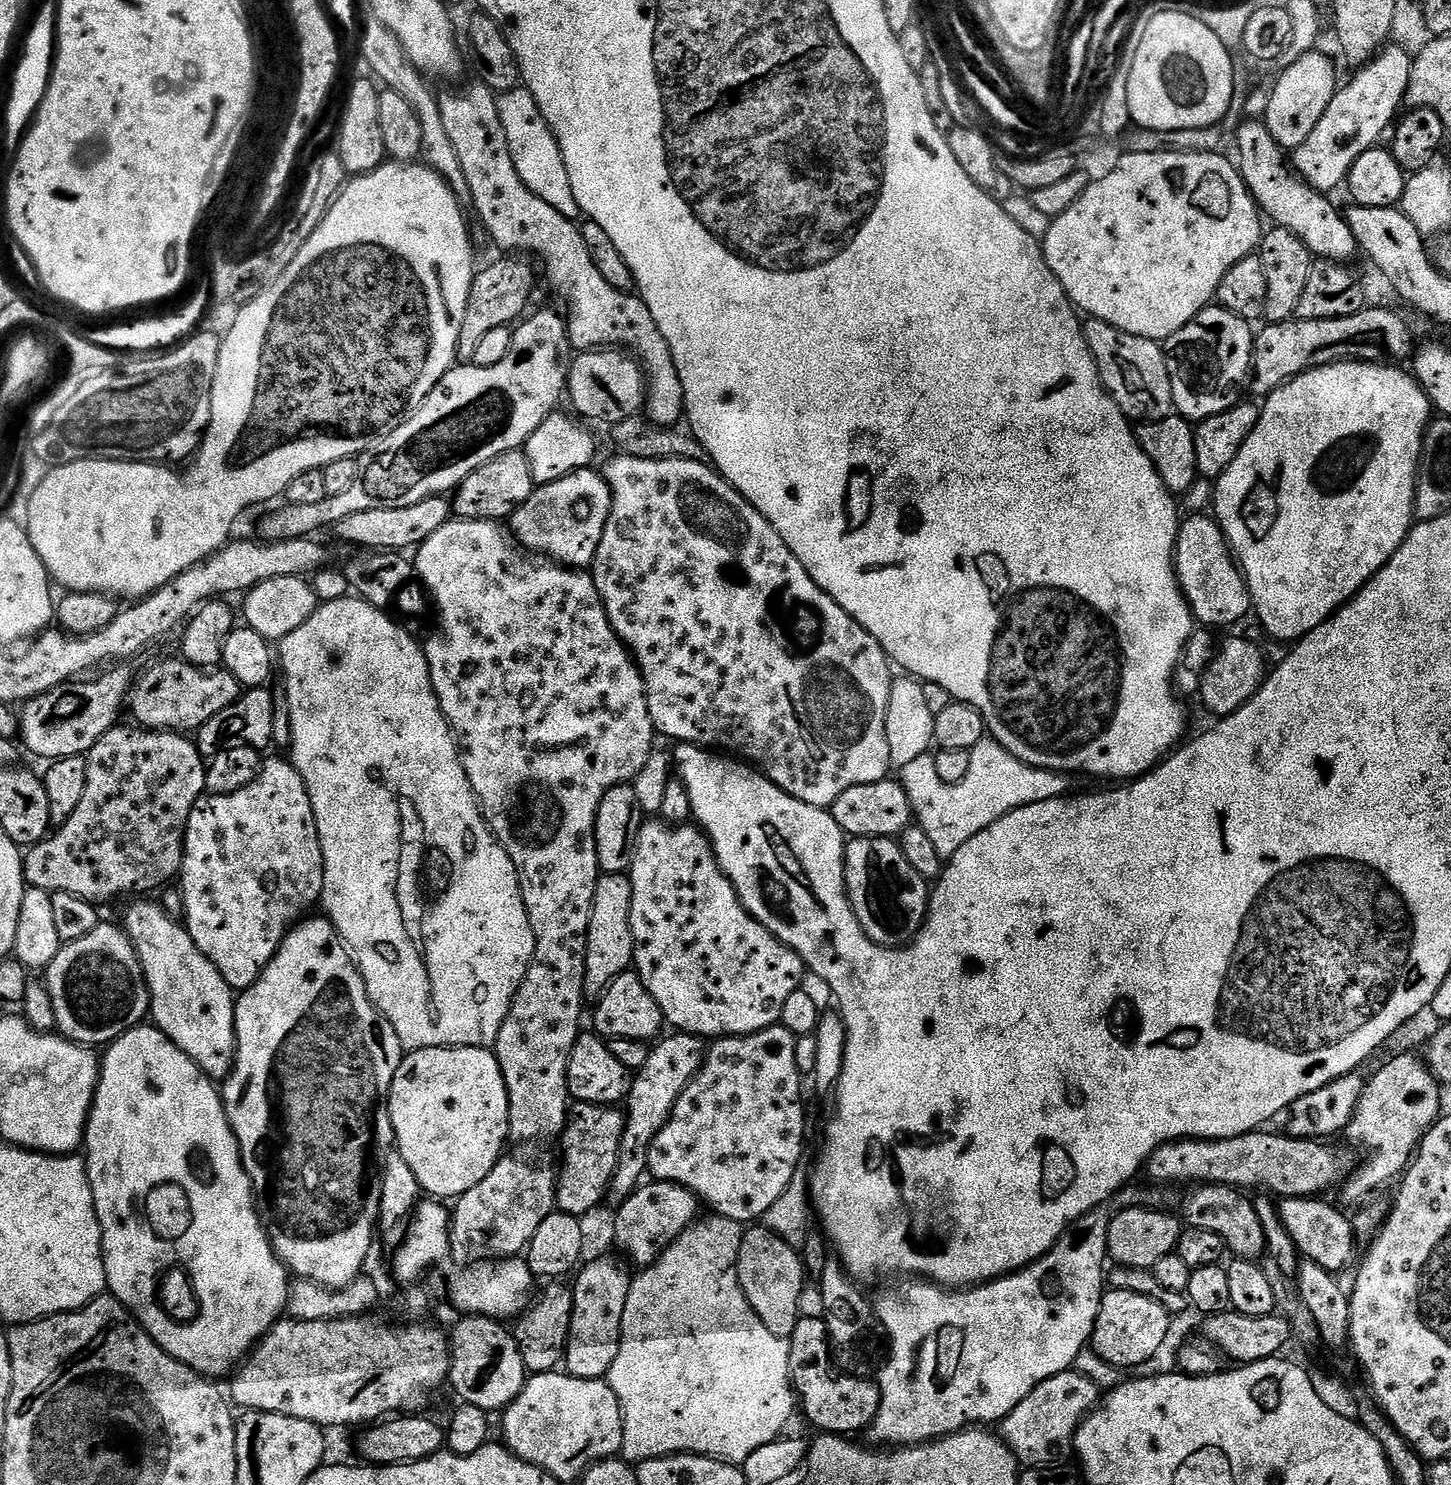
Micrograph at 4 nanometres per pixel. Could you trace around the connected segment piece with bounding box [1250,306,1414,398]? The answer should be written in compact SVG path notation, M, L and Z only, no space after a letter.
M1365 306L1358 314L1346 318L1326 318L1325 320L1290 319L1277 324L1265 323L1264 329L1255 333L1252 342L1252 371L1250 385L1260 398L1267 397L1269 392L1283 386L1287 380L1293 380L1308 372L1311 368L1321 368L1327 364L1339 364L1341 360L1363 360L1365 364L1382 364L1388 361L1404 362L1413 355L1412 328L1396 312L1388 308Z

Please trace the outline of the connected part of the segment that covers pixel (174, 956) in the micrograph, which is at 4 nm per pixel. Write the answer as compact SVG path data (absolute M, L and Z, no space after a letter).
M132 902L122 930L128 935L148 984L150 1020L214 1082L227 1080L236 1063L236 996L214 962L194 946L187 927L175 924L159 903Z

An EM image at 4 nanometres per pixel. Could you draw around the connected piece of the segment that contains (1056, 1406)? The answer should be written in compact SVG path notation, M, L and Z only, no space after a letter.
M1069 1370L1062 1374L1054 1374L1054 1378L1046 1378L1046 1382L1034 1386L1034 1390L1030 1390L1030 1394L1026 1394L1026 1398L1022 1398L1022 1402L1018 1402L1018 1406L1014 1406L1014 1410L1010 1410L1008 1417L999 1425L999 1435L1021 1465L1059 1465L1061 1462L1067 1461L1064 1460L1067 1456L1073 1455L1076 1431L1080 1428L1080 1423L1088 1417L1089 1412L1097 1407L1101 1396L1101 1390L1096 1387L1090 1377L1084 1377L1080 1372Z

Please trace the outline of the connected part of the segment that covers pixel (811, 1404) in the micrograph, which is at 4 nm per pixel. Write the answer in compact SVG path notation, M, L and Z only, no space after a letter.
M801 1317L796 1323L794 1331L788 1339L788 1371L793 1385L793 1391L802 1399L802 1412L824 1434L848 1436L862 1428L867 1429L877 1414L880 1405L880 1392L875 1383L868 1383L867 1379L854 1377L850 1374L834 1376L830 1373L829 1336L826 1321L821 1317Z

